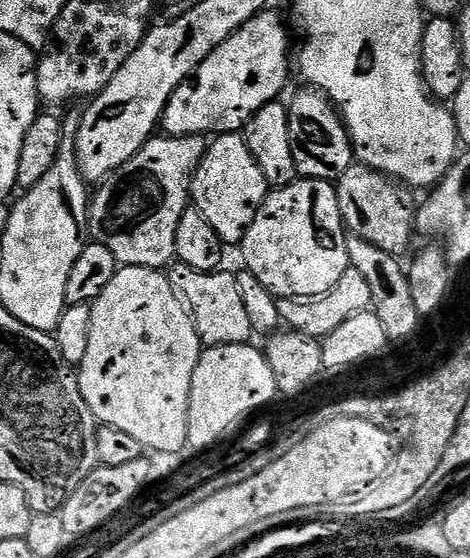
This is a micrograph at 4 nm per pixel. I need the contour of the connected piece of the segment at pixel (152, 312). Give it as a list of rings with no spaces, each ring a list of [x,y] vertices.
[[[120,266],[117,269],[114,280],[106,284],[106,288],[98,295],[96,301],[91,303],[83,302],[82,304],[65,305],[57,326],[54,331],[54,337],[62,356],[68,362],[69,366],[78,367],[78,377],[80,379],[80,391],[90,408],[90,412],[96,417],[97,423],[122,428],[129,436],[134,436],[138,444],[142,444],[149,451],[157,450],[157,455],[172,456],[180,449],[188,446],[188,409],[190,408],[190,380],[194,380],[194,368],[198,364],[202,353],[202,343],[200,336],[196,331],[196,321],[179,294],[170,284],[167,273],[160,270],[151,270],[145,266]]]

